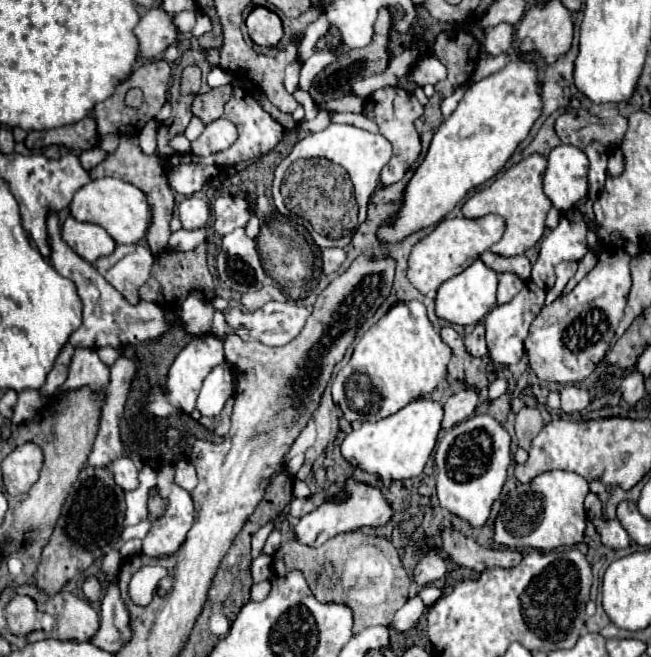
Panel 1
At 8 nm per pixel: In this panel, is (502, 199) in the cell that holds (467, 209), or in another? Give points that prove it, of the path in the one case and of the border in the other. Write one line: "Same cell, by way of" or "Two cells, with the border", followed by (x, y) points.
Same cell, by way of (482, 198)

